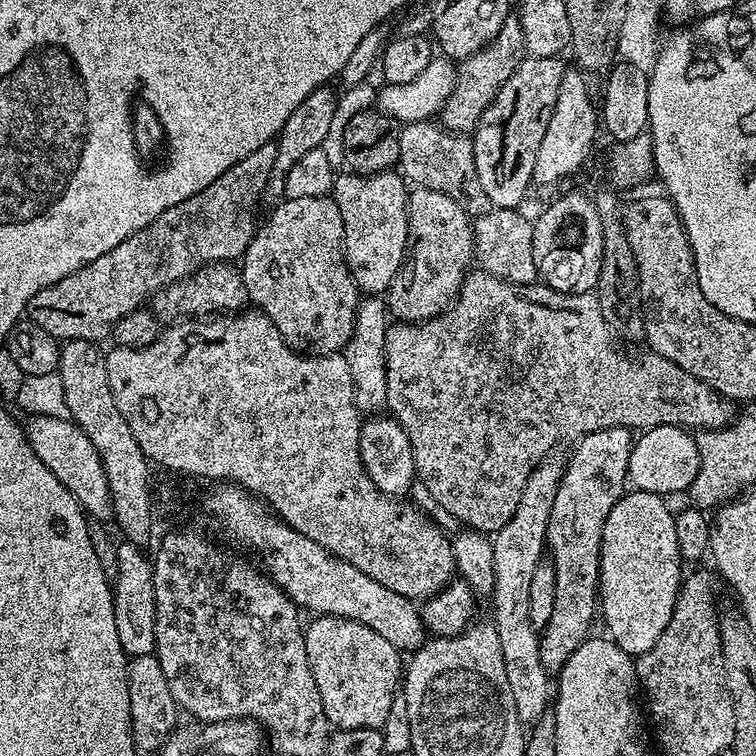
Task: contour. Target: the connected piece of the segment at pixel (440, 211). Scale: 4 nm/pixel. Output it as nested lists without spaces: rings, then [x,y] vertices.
[[[413,187],[408,193],[408,250],[404,264],[386,293],[387,311],[400,322],[433,320],[435,316],[448,311],[460,294],[464,277],[468,275],[473,263],[475,250],[472,220],[462,210],[462,206],[458,206],[454,198],[446,198],[446,194],[438,194],[438,190]]]

